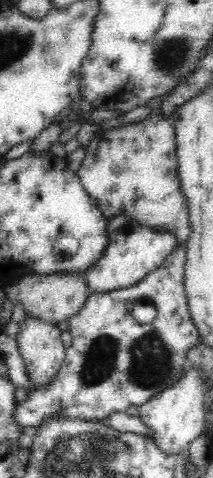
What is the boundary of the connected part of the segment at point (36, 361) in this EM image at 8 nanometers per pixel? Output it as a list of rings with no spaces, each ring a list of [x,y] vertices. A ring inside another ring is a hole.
[[[42,317],[27,318],[27,322],[21,326],[17,336],[18,350],[27,368],[27,377],[35,384],[35,389],[47,387],[51,380],[55,380],[57,372],[62,368],[66,350],[61,340],[62,332],[57,326],[51,326],[51,322],[42,320]]]

